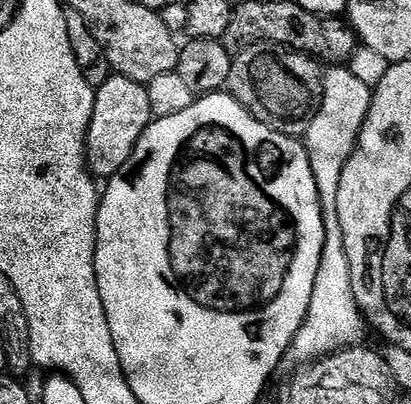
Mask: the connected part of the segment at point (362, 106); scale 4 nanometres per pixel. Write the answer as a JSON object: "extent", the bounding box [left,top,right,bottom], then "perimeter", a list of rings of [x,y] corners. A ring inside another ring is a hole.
{"extent":[284,66,373,365],"perimeter":[[[329,66],[324,73],[324,96],[320,108],[302,136],[324,214],[324,244],[318,277],[314,277],[310,309],[306,309],[306,317],[298,333],[294,333],[294,341],[284,355],[284,363],[288,365],[314,363],[344,347],[359,347],[365,342],[366,320],[354,297],[350,281],[350,260],[346,258],[346,241],[342,241],[342,221],[338,221],[338,184],[342,182],[342,169],[346,169],[346,161],[356,148],[360,130],[364,128],[372,93],[373,88],[362,85],[362,81],[358,81],[358,77],[354,77],[347,66]]]}

